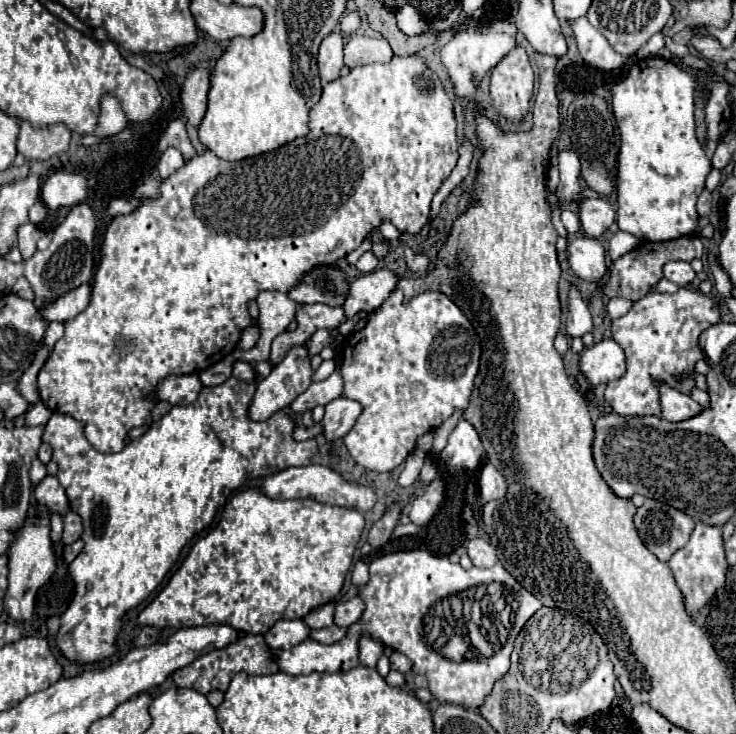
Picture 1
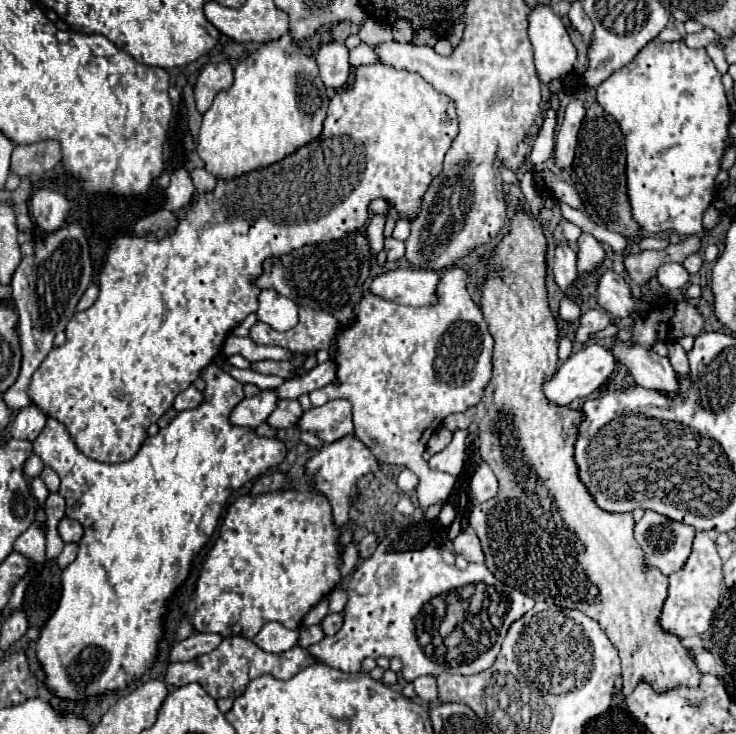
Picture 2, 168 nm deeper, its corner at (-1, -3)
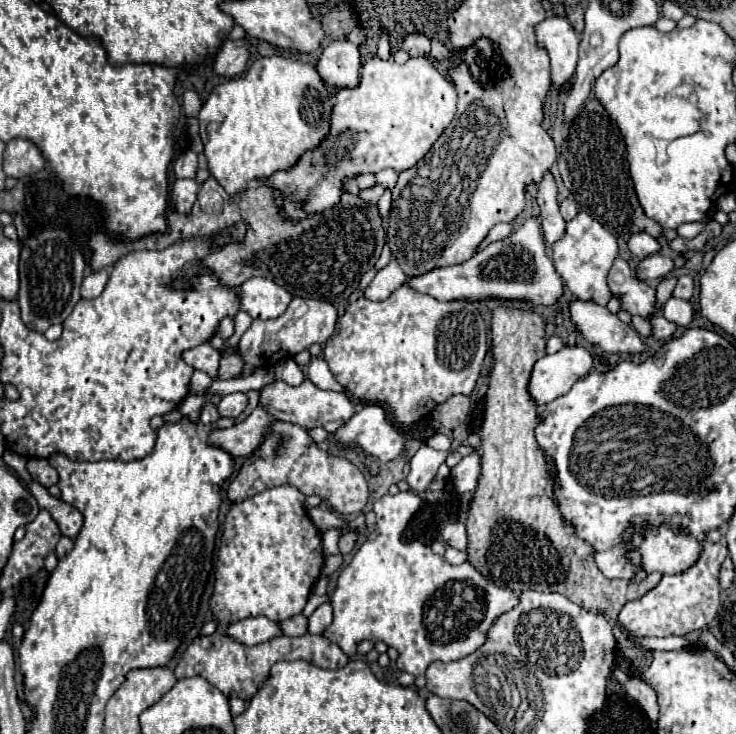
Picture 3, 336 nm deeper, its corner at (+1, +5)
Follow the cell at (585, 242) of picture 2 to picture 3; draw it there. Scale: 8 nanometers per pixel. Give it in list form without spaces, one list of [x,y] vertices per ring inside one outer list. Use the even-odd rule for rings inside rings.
[[[579,212],[573,220],[565,222],[563,238],[553,242],[549,250],[559,276],[563,278],[573,296],[581,300],[593,300],[601,306],[605,306],[611,300],[613,294],[607,286],[607,272],[611,270],[613,260],[617,256],[617,240],[597,220],[593,220],[587,212]]]

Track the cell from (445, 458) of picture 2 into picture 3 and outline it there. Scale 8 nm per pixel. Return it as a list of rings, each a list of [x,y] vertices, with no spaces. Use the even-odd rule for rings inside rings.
[[[421,446],[409,460],[411,472],[407,484],[411,490],[395,496],[385,494],[373,504],[377,530],[367,536],[353,560],[341,570],[337,586],[329,596],[333,622],[323,636],[337,642],[347,656],[357,652],[357,642],[361,640],[381,640],[399,652],[401,672],[421,676],[435,660],[453,662],[477,650],[485,642],[489,626],[497,616],[519,602],[519,594],[493,586],[469,566],[469,562],[453,566],[437,554],[409,554],[401,542],[407,522],[423,504],[421,494],[435,478],[447,454],[449,452],[437,452],[431,446]]]

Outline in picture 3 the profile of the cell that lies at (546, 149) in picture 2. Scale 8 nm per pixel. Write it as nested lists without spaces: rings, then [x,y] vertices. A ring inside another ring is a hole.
[[[551,16],[537,24],[537,42],[549,52],[551,58],[551,82],[560,89],[577,66],[579,36],[567,18]]]

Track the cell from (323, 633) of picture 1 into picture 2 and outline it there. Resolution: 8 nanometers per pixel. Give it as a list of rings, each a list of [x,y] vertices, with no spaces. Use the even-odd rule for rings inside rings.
[[[301,626],[299,628],[299,646],[307,648],[311,644],[317,644],[325,638],[325,632],[321,626]]]

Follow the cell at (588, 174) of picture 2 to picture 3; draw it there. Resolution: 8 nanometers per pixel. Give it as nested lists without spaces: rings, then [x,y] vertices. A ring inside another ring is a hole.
[[[589,98],[583,104],[583,110],[575,116],[569,136],[559,150],[557,162],[563,184],[573,194],[579,210],[585,210],[591,218],[597,218],[597,222],[601,222],[611,234],[625,242],[637,232],[647,232],[653,238],[663,236],[663,228],[645,216],[637,200],[629,170],[625,168],[623,136],[597,98]]]

